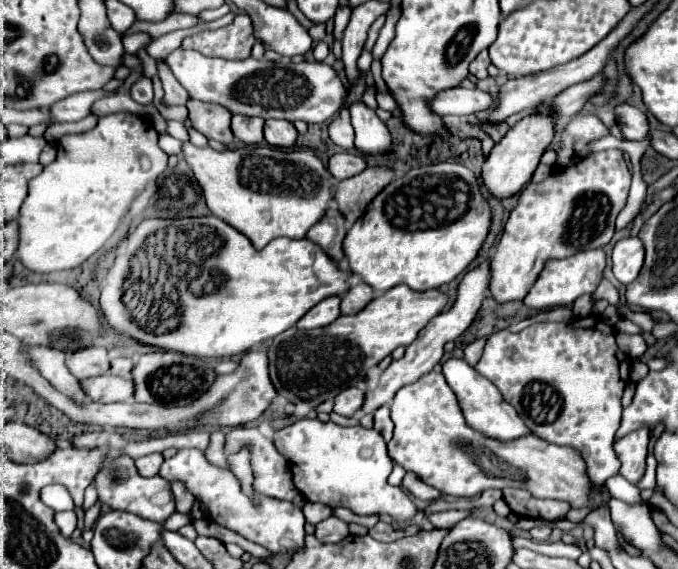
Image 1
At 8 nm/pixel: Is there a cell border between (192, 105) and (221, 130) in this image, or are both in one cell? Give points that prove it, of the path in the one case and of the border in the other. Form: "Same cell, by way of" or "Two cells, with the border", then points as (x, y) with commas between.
Same cell, by way of (209, 116)

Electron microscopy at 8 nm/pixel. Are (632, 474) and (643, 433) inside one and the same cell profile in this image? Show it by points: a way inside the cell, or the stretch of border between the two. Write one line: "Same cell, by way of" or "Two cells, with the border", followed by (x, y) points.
Same cell, by way of (638, 454)

